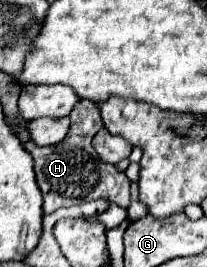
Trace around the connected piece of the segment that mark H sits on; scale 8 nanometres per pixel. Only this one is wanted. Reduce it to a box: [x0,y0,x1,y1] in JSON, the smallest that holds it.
[24,100,130,214]

